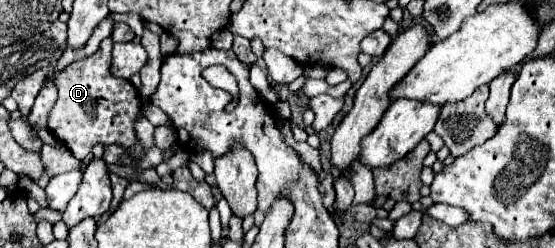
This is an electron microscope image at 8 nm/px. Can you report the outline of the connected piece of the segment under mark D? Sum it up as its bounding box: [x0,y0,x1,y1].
[48,39,142,159]

